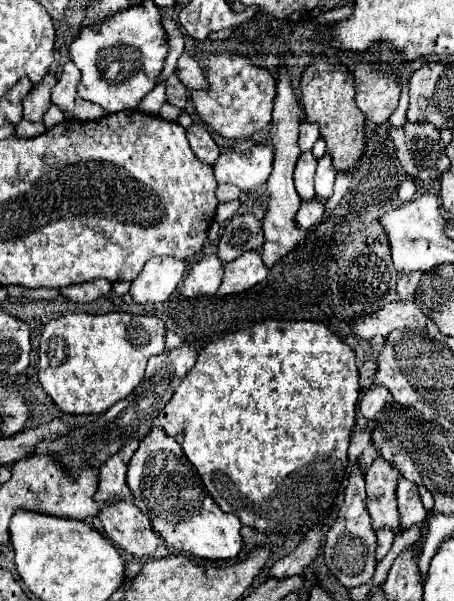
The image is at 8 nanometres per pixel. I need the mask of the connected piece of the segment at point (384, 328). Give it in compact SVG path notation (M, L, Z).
M390 302L380 312L364 314L354 322L354 332L366 340L372 340L374 336L386 338L392 330L398 328L426 328L428 318L422 314L416 302Z

